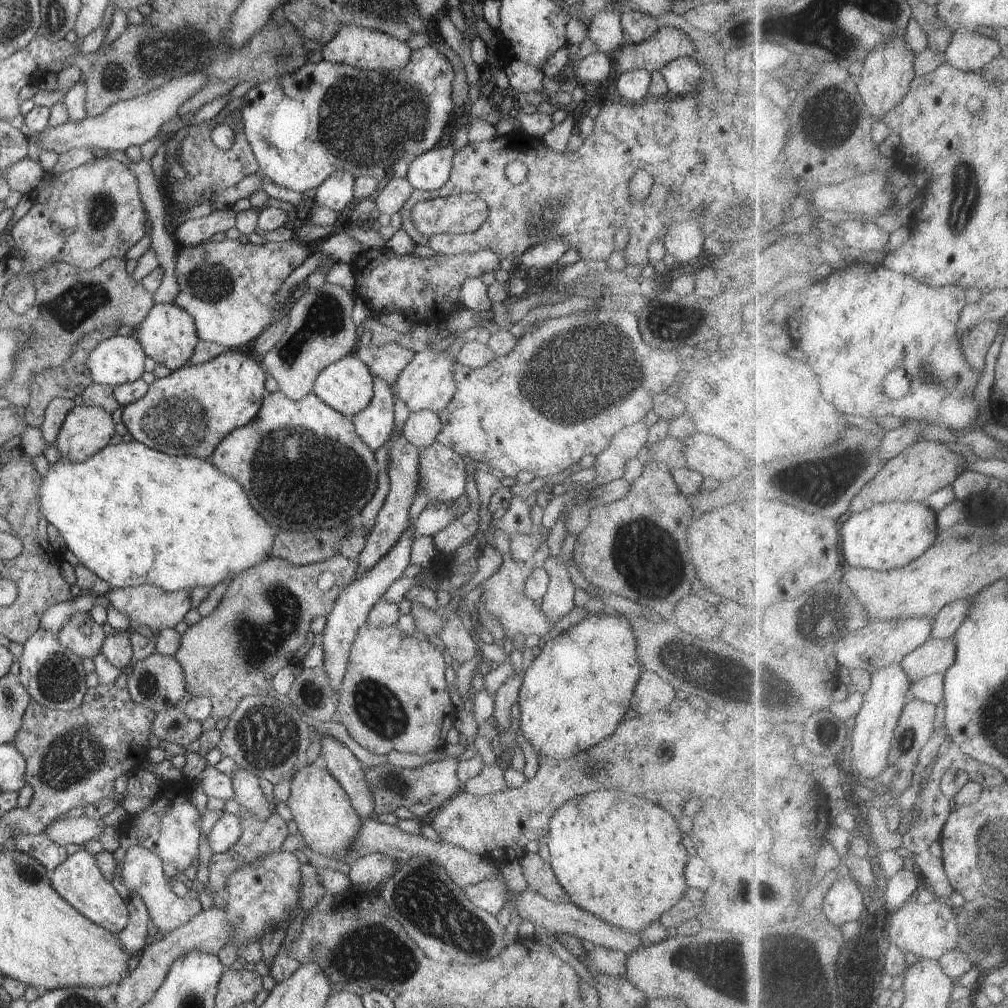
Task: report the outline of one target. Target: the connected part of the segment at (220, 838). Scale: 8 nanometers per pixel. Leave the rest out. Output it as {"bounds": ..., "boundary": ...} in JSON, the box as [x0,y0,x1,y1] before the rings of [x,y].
{"bounds":[205,812,243,854],"boundary":[[[223,812],[220,820],[210,829],[206,838],[205,850],[222,854],[232,848],[242,836],[243,828],[240,819],[229,812]]]}

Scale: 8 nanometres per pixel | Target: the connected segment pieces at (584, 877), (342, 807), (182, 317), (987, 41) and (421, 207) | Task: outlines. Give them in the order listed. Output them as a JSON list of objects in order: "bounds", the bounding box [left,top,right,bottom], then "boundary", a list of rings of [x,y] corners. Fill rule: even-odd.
[{"bounds":[547,789,690,933],"boundary":[[[614,789],[610,791],[590,791],[585,795],[572,797],[559,806],[559,809],[549,818],[549,837],[547,843],[549,846],[549,863],[560,883],[560,886],[566,891],[569,901],[579,906],[582,910],[601,918],[604,922],[622,930],[638,933],[656,922],[669,908],[672,908],[685,895],[688,883],[685,877],[685,866],[689,861],[690,855],[686,847],[682,844],[682,832],[678,829],[678,822],[675,817],[662,809],[658,804],[644,798],[641,795],[623,793]]]},{"bounds":[287,764,364,862],"boundary":[[[303,764],[301,767],[291,778],[291,793],[287,800],[296,828],[310,850],[326,858],[347,862],[351,844],[359,834],[364,818],[360,818],[342,785],[325,766]]]},{"bounds":[136,302,200,371],"boundary":[[[174,302],[156,303],[137,328],[136,338],[145,355],[158,364],[164,364],[171,371],[185,367],[191,362],[195,346],[200,339],[192,316]]]},{"bounds":[946,32,1002,73],"boundary":[[[959,32],[954,34],[952,39],[946,52],[947,60],[966,72],[980,73],[1002,54],[1002,44],[998,40],[984,37],[978,32]]]},{"bounds":[410,193,489,237],"boundary":[[[474,193],[436,197],[432,200],[417,202],[410,211],[411,221],[416,230],[425,237],[434,235],[457,235],[458,233],[473,233],[484,224],[488,218],[489,208],[483,198]]]}]

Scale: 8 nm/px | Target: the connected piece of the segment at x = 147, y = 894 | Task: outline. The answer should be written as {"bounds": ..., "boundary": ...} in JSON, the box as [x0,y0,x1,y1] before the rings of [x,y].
{"bounds":[120,847,201,933],"boundary":[[[130,847],[124,856],[124,865],[120,870],[120,878],[124,884],[135,894],[140,896],[148,909],[150,920],[160,932],[166,933],[176,930],[183,924],[189,923],[201,910],[199,900],[190,900],[176,896],[170,885],[168,877],[164,876],[163,864],[155,850],[142,847]]]}

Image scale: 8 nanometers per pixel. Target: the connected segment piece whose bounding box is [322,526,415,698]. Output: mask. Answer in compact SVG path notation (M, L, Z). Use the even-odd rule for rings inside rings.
M411 526L404 531L398 542L390 549L390 552L381 558L370 570L367 570L360 578L352 580L338 595L333 604L332 612L326 616L327 621L322 633L322 646L325 652L323 667L329 674L332 688L339 698L339 688L344 678L348 664L349 654L353 640L360 626L368 618L370 609L381 599L394 580L404 575L404 570L409 565L410 549L414 541Z

